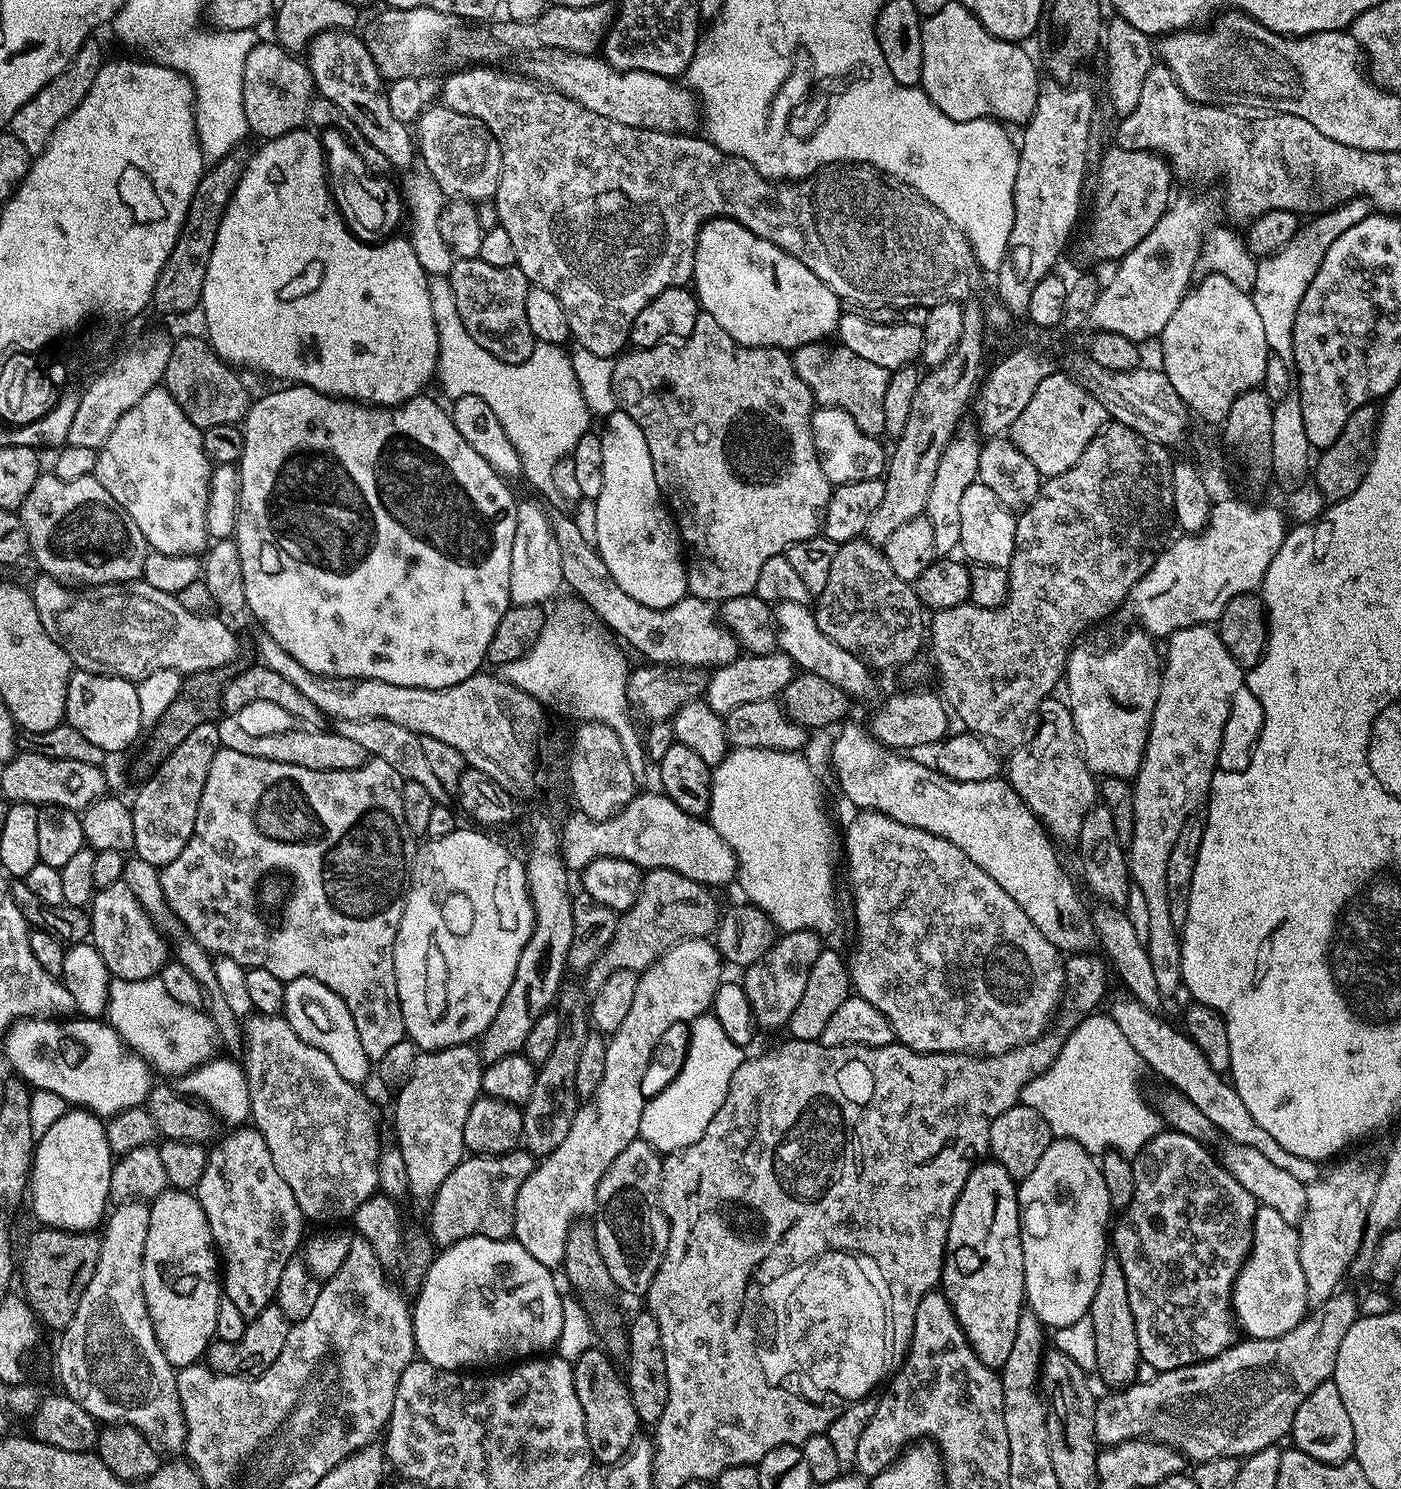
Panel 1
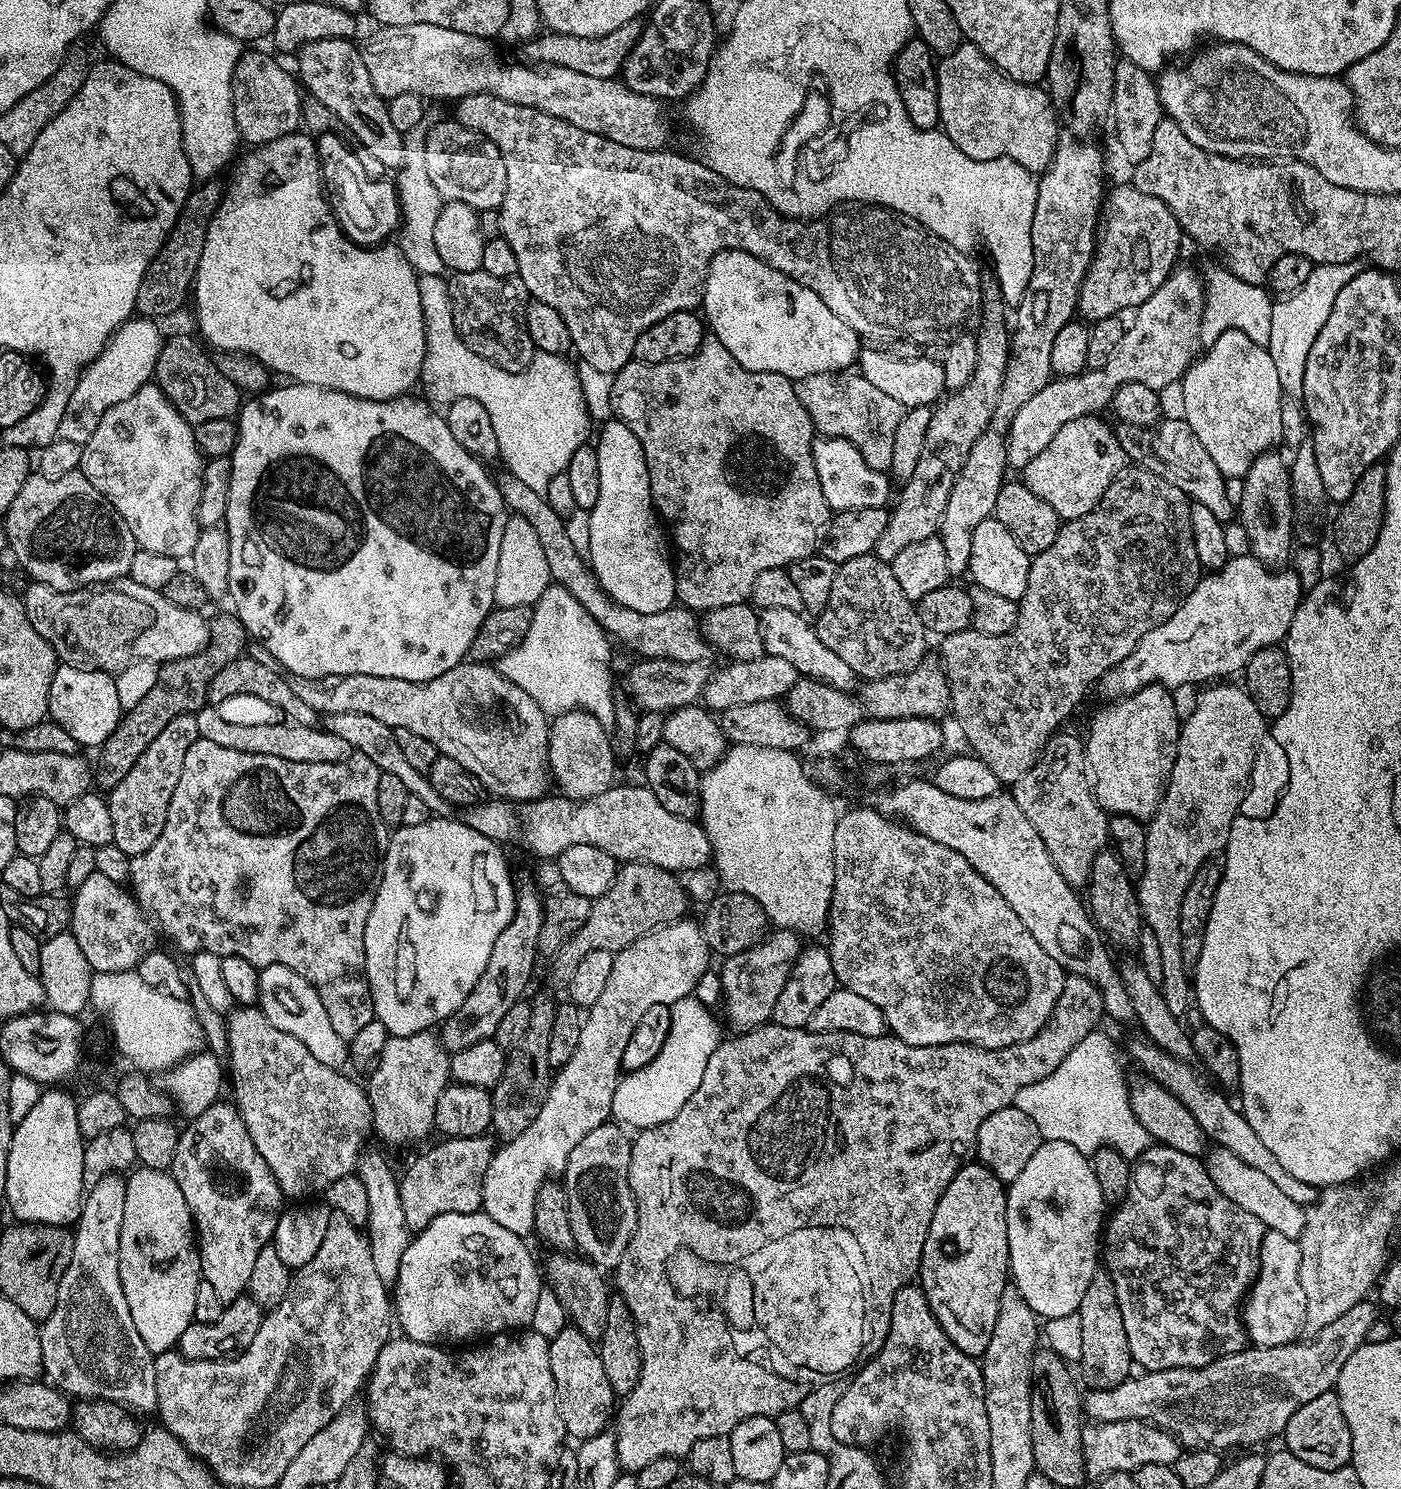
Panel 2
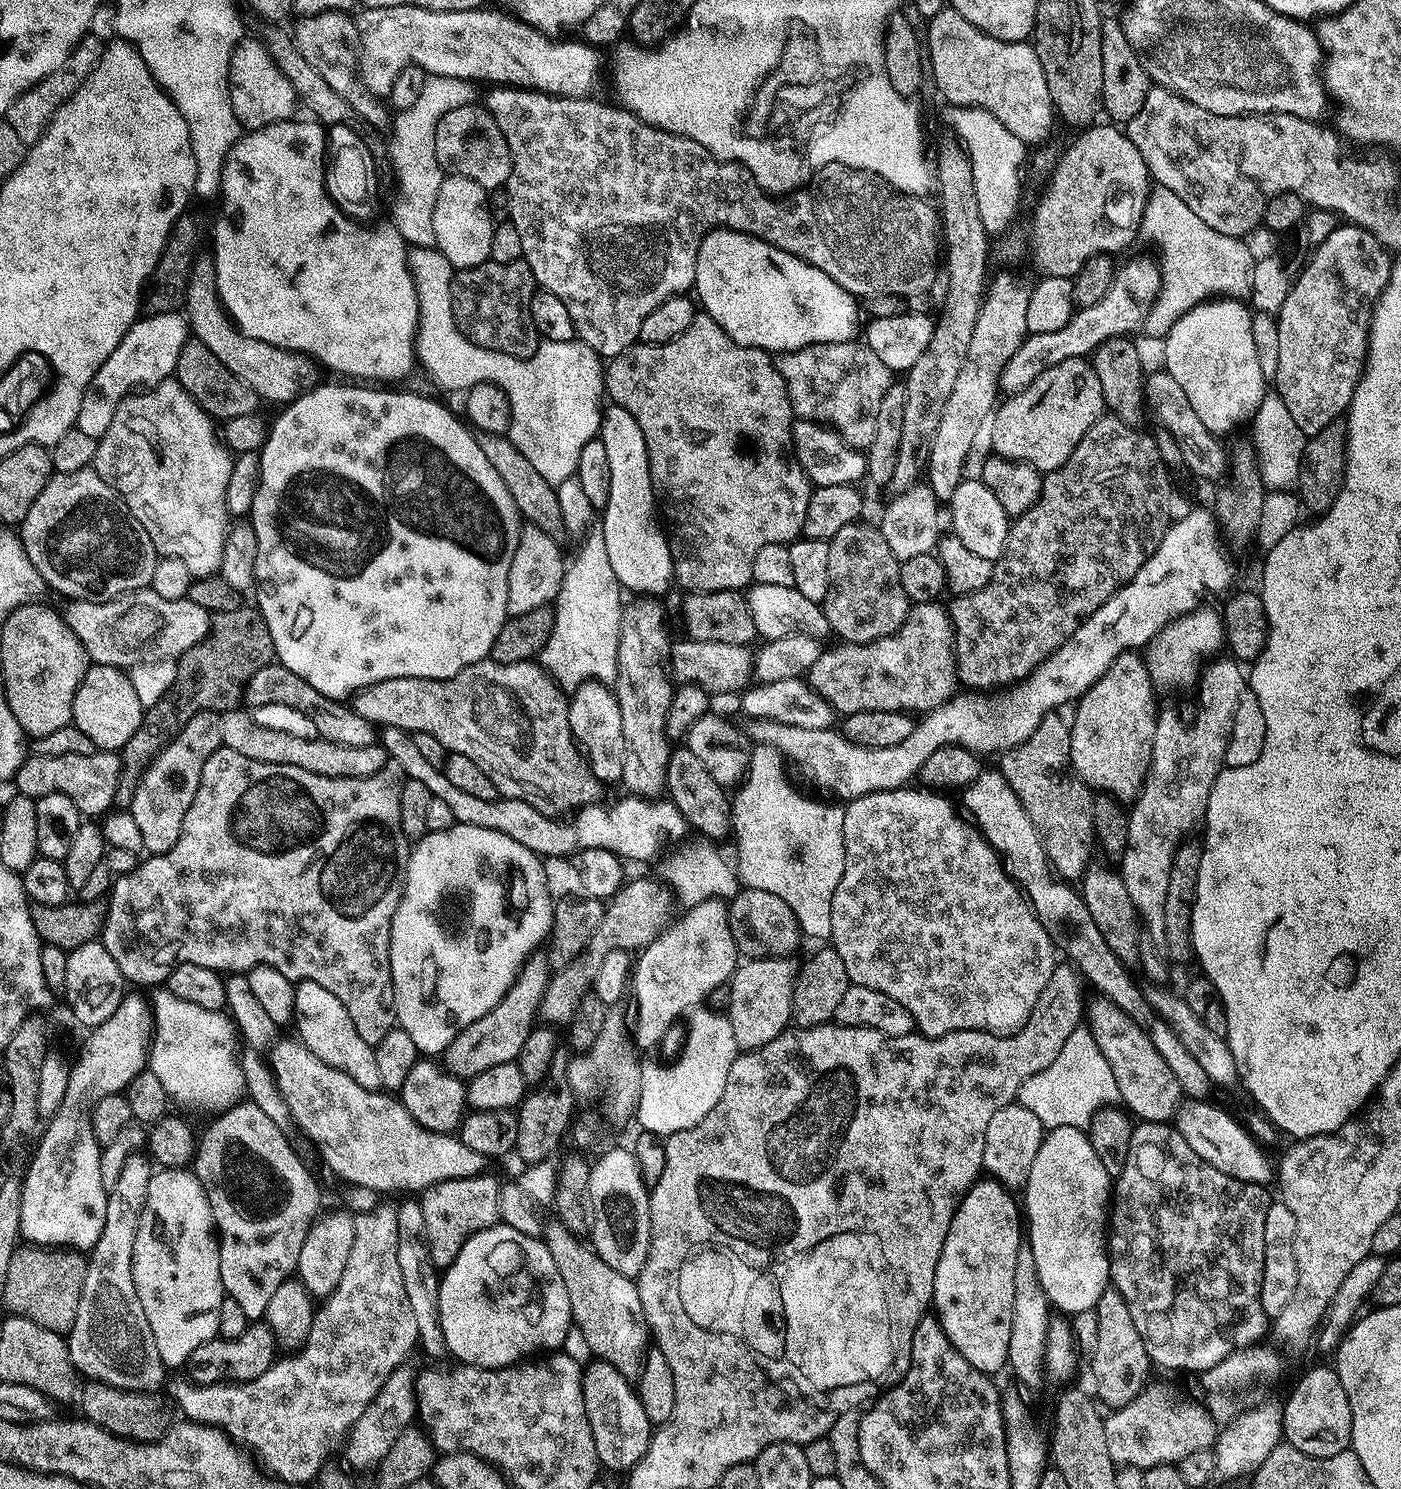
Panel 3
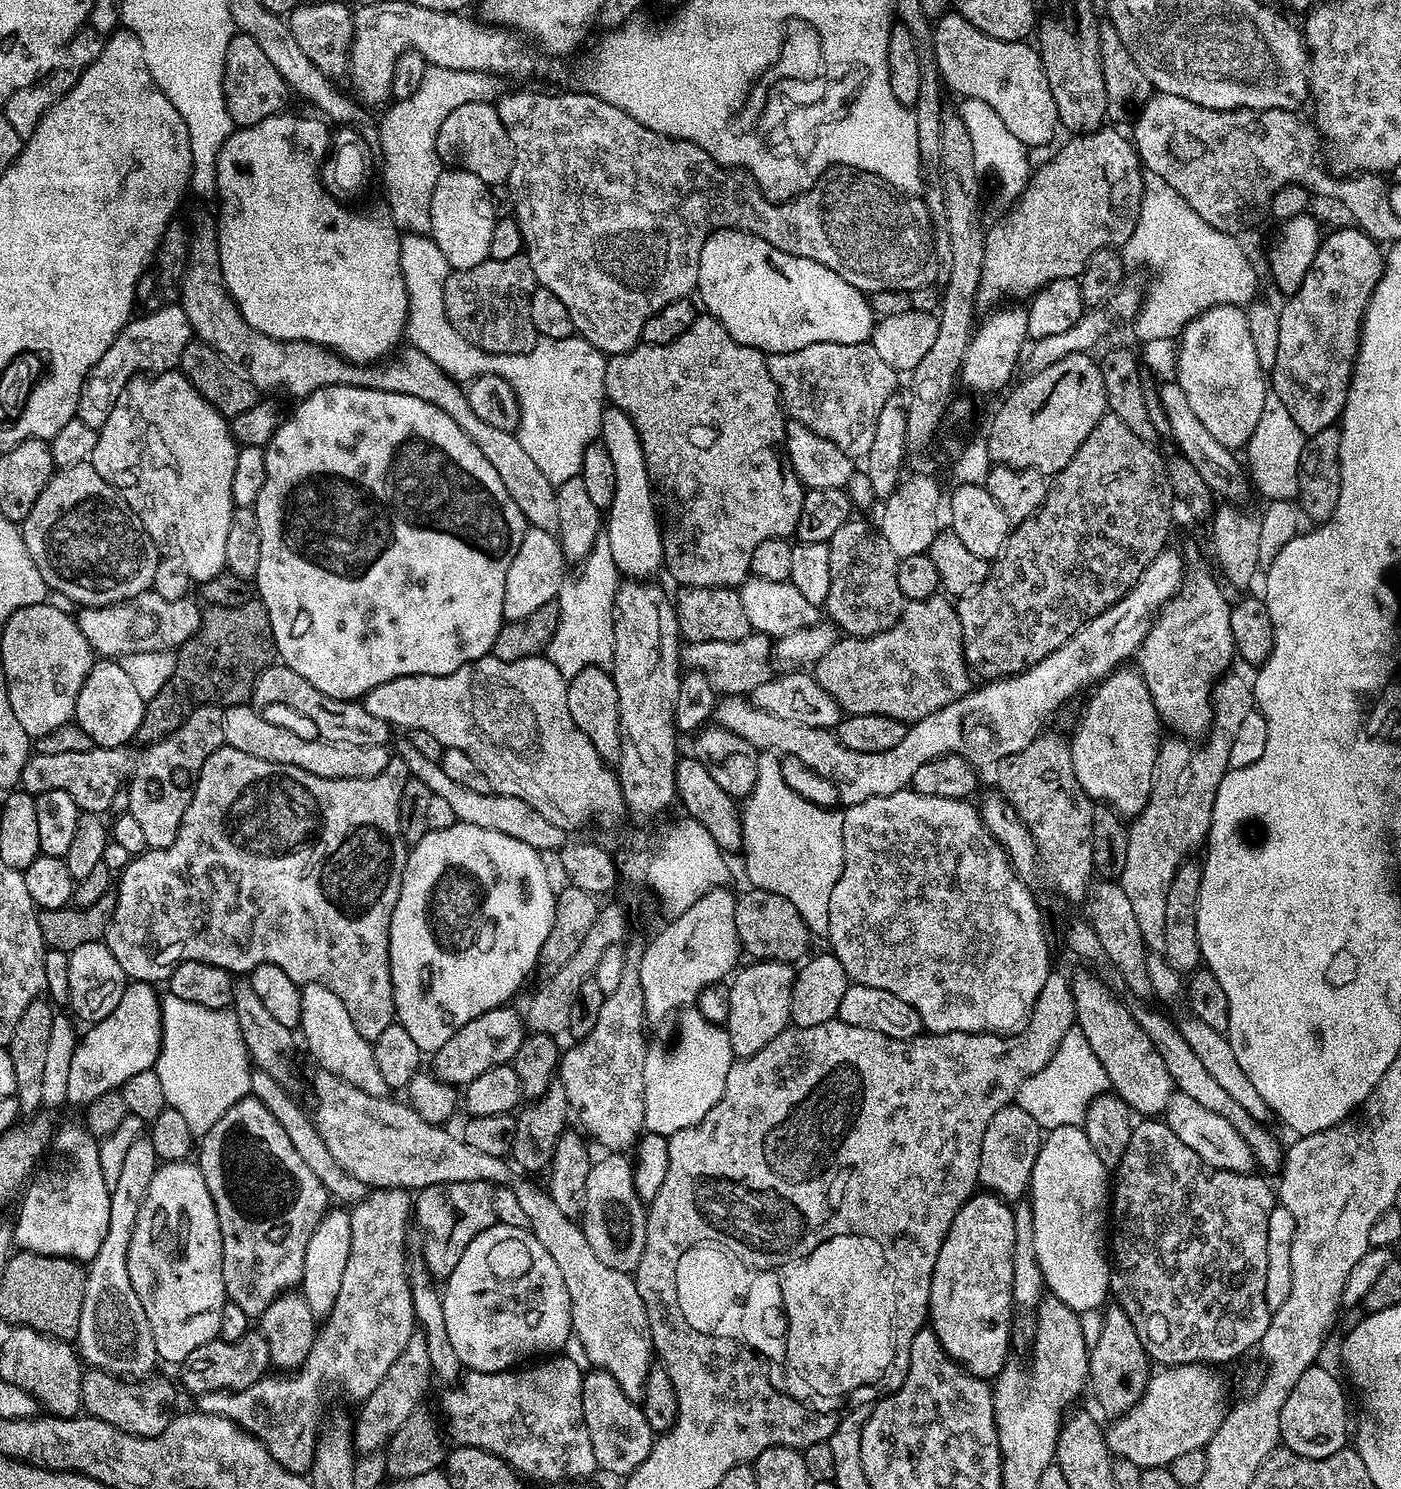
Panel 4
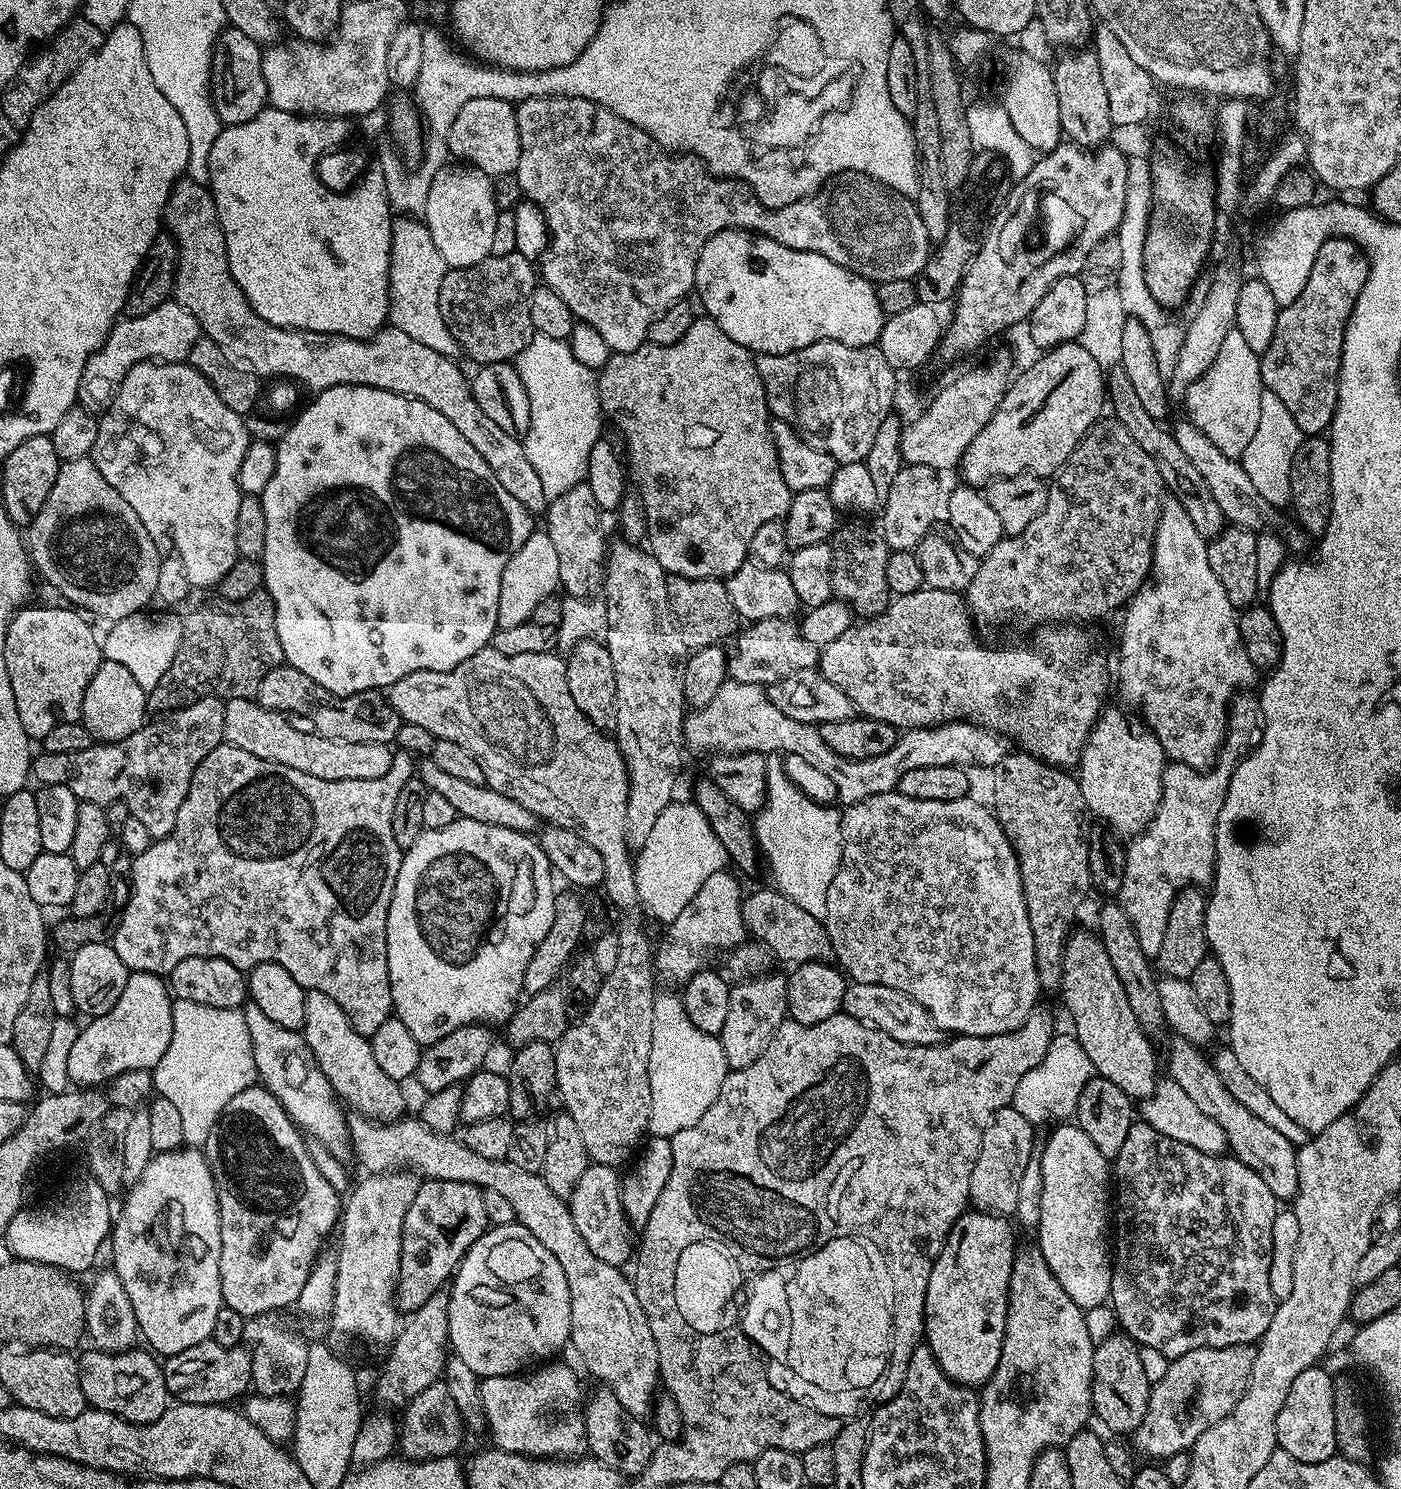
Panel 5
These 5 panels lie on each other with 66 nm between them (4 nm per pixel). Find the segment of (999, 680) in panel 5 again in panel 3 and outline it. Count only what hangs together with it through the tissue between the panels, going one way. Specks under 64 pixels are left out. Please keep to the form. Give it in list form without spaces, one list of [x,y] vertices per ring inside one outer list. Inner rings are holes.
[[[943,603],[912,604],[908,617],[893,636],[872,640],[869,644],[837,643],[837,648],[821,651],[819,658],[806,672],[807,683],[832,707],[833,713],[849,716],[855,712],[874,710],[875,712],[912,711],[927,714],[938,705],[952,699],[958,688],[956,670],[956,649],[952,618]]]

